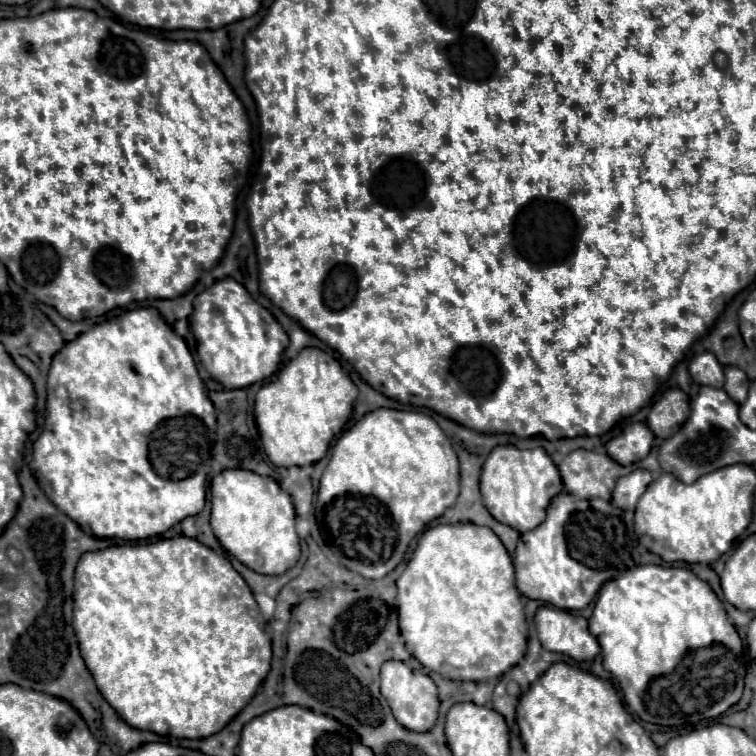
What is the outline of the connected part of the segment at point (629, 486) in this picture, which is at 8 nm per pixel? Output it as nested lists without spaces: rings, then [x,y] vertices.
[[[634,469],[632,473],[618,479],[616,489],[612,493],[612,503],[620,509],[632,511],[652,481],[652,473],[646,469]]]

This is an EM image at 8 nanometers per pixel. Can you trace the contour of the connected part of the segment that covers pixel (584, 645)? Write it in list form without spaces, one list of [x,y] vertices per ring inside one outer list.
[[[540,607],[536,611],[536,631],[546,651],[564,653],[574,661],[592,661],[600,653],[600,645],[590,635],[588,621],[556,607]]]

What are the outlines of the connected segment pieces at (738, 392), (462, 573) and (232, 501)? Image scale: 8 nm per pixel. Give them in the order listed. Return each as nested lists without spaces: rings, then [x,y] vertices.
[[[724,367],[724,375],[726,375],[724,391],[730,395],[730,399],[734,399],[738,405],[742,405],[746,401],[746,395],[748,395],[750,379],[738,367]]]
[[[474,523],[430,527],[420,537],[412,559],[396,585],[400,633],[410,655],[414,655],[424,667],[430,663],[430,667],[426,667],[428,671],[454,681],[488,681],[500,677],[524,657],[528,625],[514,583],[512,559],[490,527],[478,527]]]
[[[226,469],[212,477],[212,531],[222,547],[260,575],[282,575],[300,557],[296,513],[290,495],[272,479],[246,469]]]

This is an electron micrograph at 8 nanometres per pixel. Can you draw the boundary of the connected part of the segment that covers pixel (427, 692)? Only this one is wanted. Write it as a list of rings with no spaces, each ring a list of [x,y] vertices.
[[[386,661],[380,673],[380,691],[388,701],[396,721],[410,731],[430,731],[438,719],[438,689],[434,681],[402,661]]]

